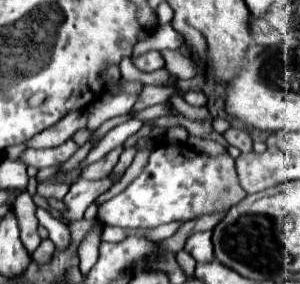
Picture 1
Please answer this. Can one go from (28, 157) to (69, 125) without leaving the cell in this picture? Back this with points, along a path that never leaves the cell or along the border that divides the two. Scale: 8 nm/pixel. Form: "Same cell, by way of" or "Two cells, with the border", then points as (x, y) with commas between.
Two cells, with the border (29, 148), (47, 149), (52, 147), (58, 147), (58, 145), (62, 145), (62, 143), (65, 143), (66, 141), (68, 141), (68, 139), (72, 138)

